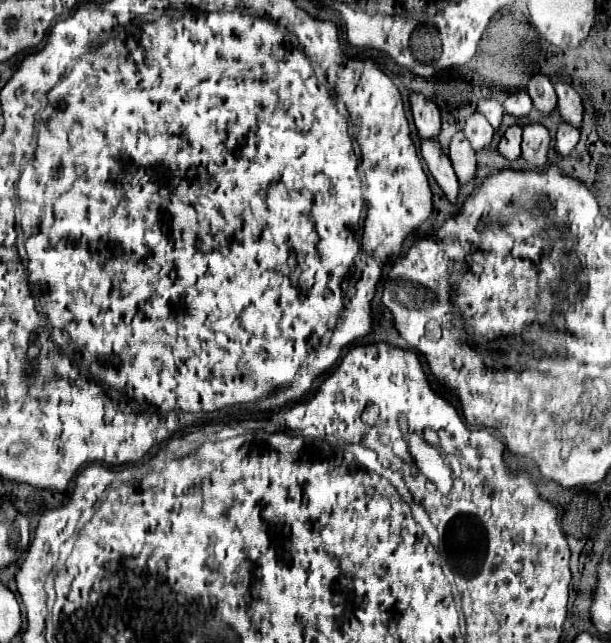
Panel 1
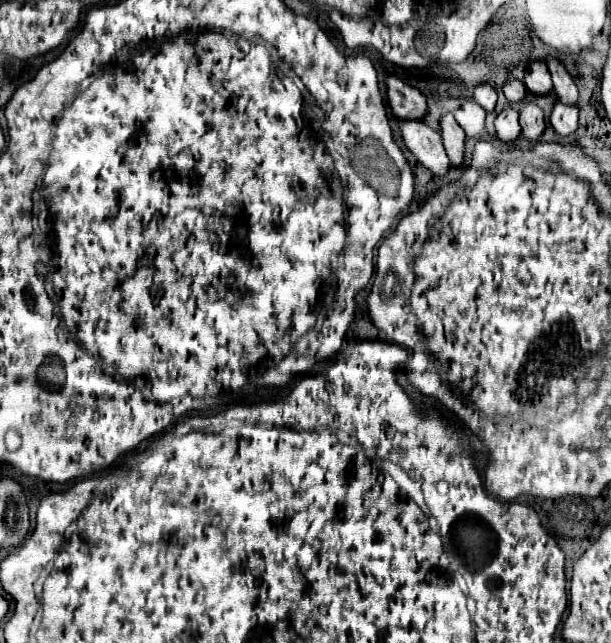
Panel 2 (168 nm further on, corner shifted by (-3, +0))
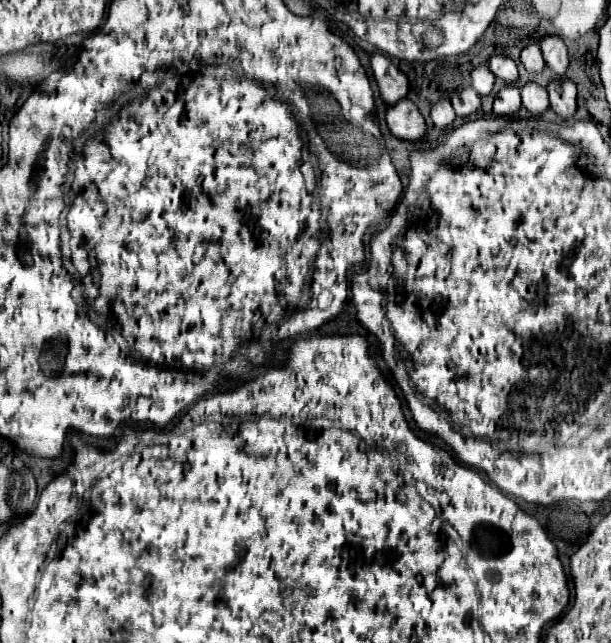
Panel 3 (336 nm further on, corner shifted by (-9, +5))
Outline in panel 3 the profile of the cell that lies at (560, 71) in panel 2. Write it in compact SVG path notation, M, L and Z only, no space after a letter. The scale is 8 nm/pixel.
M543 35L539 39L539 45L541 45L541 53L543 53L547 67L559 75L565 75L569 57L567 57L567 47L565 47L563 39L559 35Z

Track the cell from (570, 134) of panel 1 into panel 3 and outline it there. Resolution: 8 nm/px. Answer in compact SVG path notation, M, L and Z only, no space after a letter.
M553 79L547 85L547 93L549 93L549 101L551 101L551 109L563 117L569 119L575 115L577 109L577 87L573 81L569 79Z

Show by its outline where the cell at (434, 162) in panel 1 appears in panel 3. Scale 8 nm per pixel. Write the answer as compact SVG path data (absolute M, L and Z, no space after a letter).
M403 99L403 101L397 101L395 105L389 105L385 111L385 121L387 121L389 131L395 137L407 139L407 141L421 139L427 129L419 109L409 99Z

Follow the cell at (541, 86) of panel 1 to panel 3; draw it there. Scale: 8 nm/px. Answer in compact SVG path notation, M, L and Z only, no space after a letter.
M531 41L523 47L521 63L525 65L527 71L541 71L545 67L545 61L543 61L543 55L541 55L541 49L539 49L537 41Z

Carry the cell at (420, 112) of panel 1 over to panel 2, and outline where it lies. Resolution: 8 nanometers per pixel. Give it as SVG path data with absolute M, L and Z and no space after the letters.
M397 76L387 80L387 96L393 114L401 120L423 120L427 114L427 98L421 90L405 84Z

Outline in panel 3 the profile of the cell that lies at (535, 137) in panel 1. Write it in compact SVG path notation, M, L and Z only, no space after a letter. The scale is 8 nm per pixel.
M529 81L521 87L521 103L523 107L533 113L533 115L539 115L543 113L545 109L549 109L549 101L547 101L547 89Z

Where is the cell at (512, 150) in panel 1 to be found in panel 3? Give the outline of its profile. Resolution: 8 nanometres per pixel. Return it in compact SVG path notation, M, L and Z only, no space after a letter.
M507 85L507 87L499 89L499 93L495 95L495 101L493 101L493 113L495 113L495 115L507 117L507 115L513 115L519 107L521 107L519 87Z

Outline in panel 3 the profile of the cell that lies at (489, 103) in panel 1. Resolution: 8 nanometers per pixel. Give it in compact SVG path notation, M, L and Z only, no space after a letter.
M477 65L471 71L471 79L473 79L473 89L479 95L489 95L495 83L495 75L487 69L487 65Z

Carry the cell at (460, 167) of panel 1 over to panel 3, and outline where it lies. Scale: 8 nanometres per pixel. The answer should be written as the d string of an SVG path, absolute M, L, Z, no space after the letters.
M441 97L433 107L431 107L431 121L445 129L455 121L455 111L451 109L451 101L447 97Z

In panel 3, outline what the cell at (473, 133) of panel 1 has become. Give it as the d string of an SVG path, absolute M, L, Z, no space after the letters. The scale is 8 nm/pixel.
M465 87L457 93L453 93L451 103L453 103L453 109L459 117L469 117L469 115L481 111L481 99L471 87Z

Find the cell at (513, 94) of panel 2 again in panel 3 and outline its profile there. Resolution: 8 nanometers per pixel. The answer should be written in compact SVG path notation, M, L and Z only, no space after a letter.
M493 53L493 55L489 57L489 63L487 63L487 65L489 65L489 71L491 71L495 77L503 79L505 83L513 83L513 81L519 79L517 65L515 65L515 61L513 61L511 57L507 57L507 55Z

